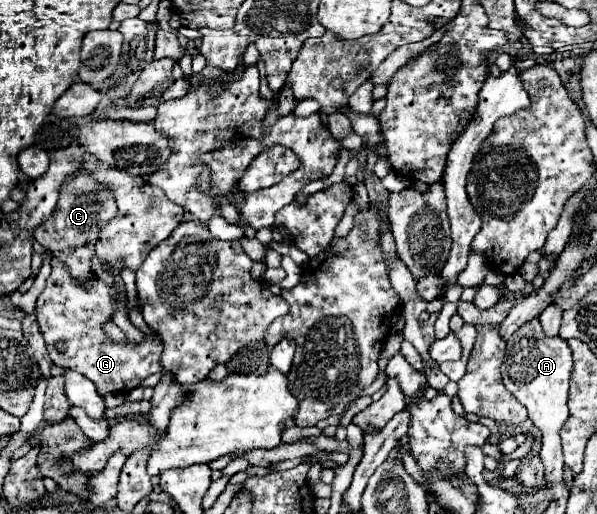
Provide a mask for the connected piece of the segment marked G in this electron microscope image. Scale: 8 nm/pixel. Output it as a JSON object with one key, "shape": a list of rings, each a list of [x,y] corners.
{"shape":[[[56,257],[52,259],[52,273],[36,303],[36,319],[44,335],[48,355],[54,365],[86,375],[96,385],[100,395],[128,393],[140,387],[148,375],[160,373],[160,337],[152,331],[144,333],[140,343],[114,343],[104,333],[104,323],[112,319],[114,313],[114,297],[112,301],[84,301],[84,285],[76,283]]]}

